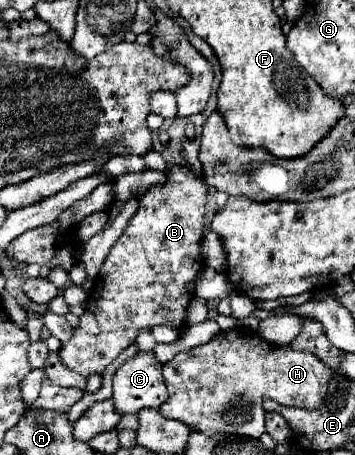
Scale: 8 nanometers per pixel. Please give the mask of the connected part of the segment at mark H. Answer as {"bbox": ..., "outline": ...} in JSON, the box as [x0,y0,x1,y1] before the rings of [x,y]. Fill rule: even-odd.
{"bbox":[160,327,334,439],"outline":[[[234,327],[230,331],[220,331],[212,341],[198,345],[188,351],[180,351],[164,367],[164,381],[168,387],[168,401],[160,407],[162,417],[176,419],[204,435],[242,435],[258,439],[266,433],[266,411],[262,399],[272,399],[280,405],[316,409],[326,397],[326,389],[334,379],[334,371],[328,369],[320,359],[314,359],[308,351],[294,351],[290,345],[270,345],[256,331]]]}

